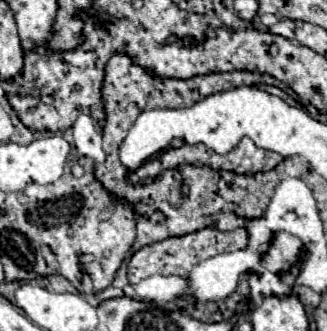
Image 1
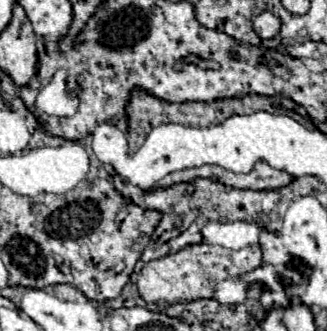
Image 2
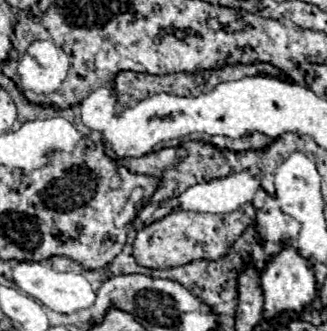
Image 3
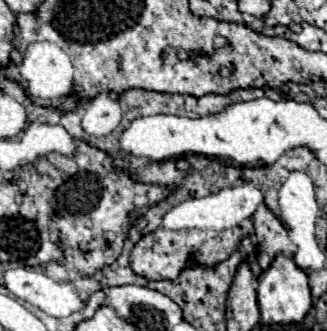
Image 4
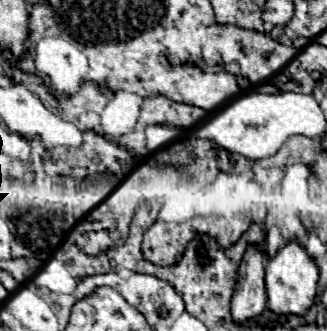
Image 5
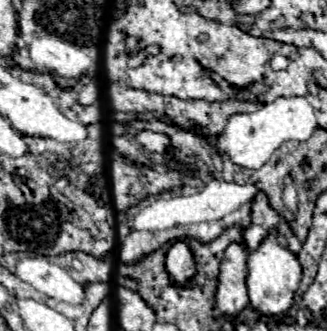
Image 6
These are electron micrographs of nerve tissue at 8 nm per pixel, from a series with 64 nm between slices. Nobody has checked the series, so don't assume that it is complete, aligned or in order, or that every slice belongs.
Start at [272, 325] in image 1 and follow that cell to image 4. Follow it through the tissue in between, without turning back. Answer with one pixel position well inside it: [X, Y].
[284, 297]

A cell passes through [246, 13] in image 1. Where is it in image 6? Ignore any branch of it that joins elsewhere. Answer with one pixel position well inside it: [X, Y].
[251, 1]

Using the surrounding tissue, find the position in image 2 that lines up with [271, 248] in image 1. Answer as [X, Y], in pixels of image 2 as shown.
[281, 268]

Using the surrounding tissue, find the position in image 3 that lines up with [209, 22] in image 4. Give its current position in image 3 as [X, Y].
[203, 5]

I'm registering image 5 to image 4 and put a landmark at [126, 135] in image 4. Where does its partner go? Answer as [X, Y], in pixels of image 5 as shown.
[142, 141]

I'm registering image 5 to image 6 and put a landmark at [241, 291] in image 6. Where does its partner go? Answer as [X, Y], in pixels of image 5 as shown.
[261, 285]

